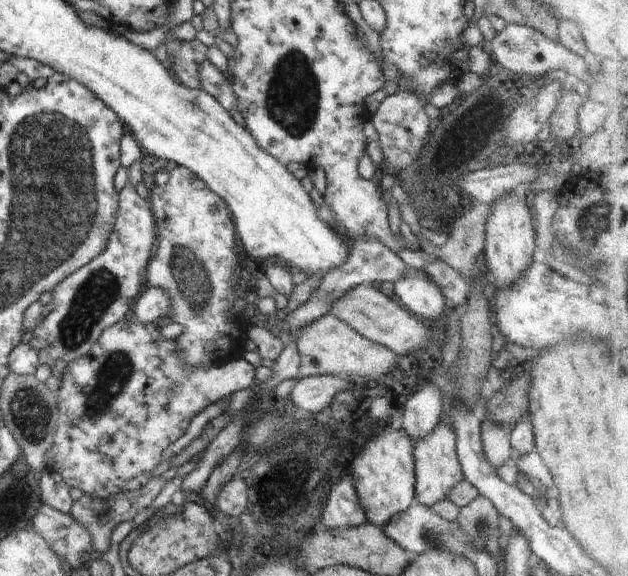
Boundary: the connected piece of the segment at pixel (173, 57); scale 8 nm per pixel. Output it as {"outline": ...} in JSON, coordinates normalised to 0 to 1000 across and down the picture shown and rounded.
{"outline":[[[271,50],[256,73],[264,80],[264,104],[272,109],[268,118],[288,139],[295,153],[320,156],[317,122],[318,113],[331,102],[331,83],[314,68],[288,73],[275,66],[274,52]]]}

